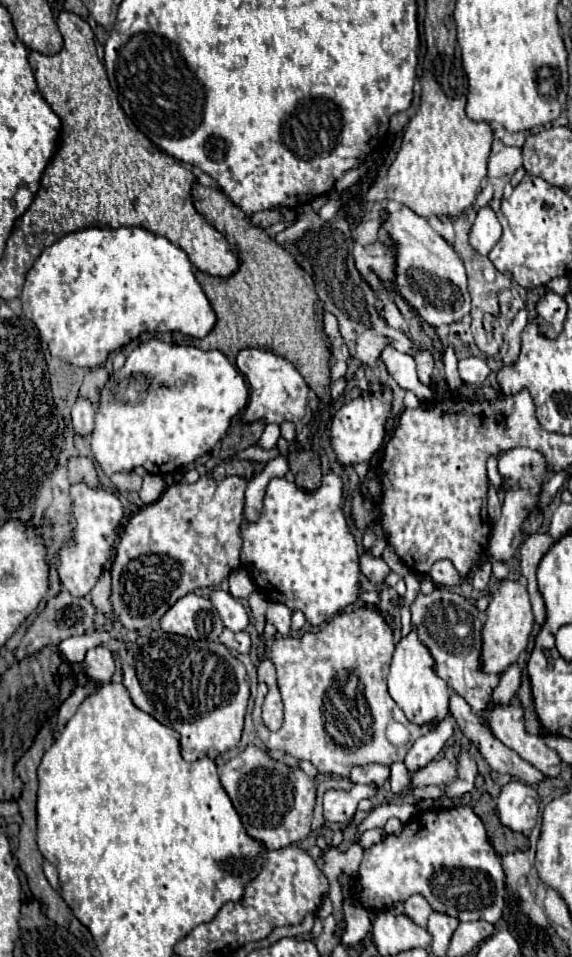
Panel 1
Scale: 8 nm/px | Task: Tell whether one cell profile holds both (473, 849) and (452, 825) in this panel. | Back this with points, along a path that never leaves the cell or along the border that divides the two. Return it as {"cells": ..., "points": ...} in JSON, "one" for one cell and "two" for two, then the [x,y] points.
{"cells":"one","points":[[465,849]]}

